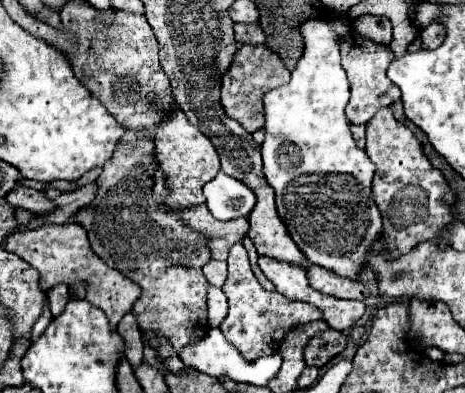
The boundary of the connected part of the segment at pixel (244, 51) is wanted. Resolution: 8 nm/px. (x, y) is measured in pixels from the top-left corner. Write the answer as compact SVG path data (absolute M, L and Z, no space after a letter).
M241 44L235 52L235 58L229 70L223 74L221 80L221 106L229 118L235 118L247 132L255 132L263 128L263 94L265 90L273 90L283 86L289 80L289 70L285 68L283 60L265 44Z

